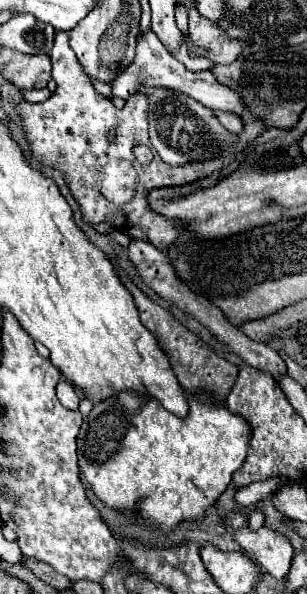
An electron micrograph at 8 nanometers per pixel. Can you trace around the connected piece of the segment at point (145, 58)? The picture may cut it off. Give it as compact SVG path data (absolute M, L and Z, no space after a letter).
M149 31L145 33L145 37L137 39L137 57L135 61L111 83L113 85L113 95L121 97L121 99L129 99L131 95L135 95L135 85L145 83L151 87L169 87L169 89L177 89L187 93L189 97L197 99L199 103L203 103L209 109L215 111L227 111L227 113L235 113L235 115L245 115L245 107L241 107L241 97L237 97L237 93L233 93L233 89L229 89L227 85L221 85L211 71L189 71L183 63L179 63L173 55L169 55L169 51L165 49L165 45L159 41L159 37Z

